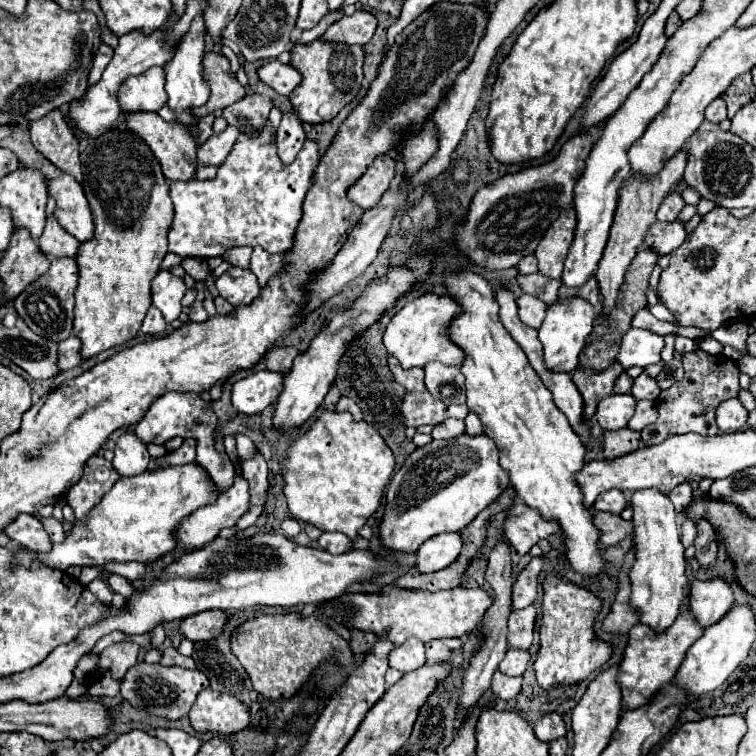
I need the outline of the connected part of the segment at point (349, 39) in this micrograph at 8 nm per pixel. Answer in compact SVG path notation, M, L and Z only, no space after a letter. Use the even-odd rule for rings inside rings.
M361 9L355 11L351 17L343 15L339 21L331 23L327 31L319 37L319 41L333 41L333 43L347 43L347 45L367 45L375 33L377 19L373 13Z

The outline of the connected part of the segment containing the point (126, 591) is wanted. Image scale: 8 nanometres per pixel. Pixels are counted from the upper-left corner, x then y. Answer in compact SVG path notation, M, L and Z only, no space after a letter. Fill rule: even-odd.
M109 574L108 585L113 592L123 595L126 599L129 599L134 592L130 582L126 578L117 574Z

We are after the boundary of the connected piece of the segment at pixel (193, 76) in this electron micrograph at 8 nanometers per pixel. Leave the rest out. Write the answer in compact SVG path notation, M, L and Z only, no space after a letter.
M195 19L189 33L181 43L177 45L177 51L173 59L165 65L167 71L167 81L165 81L165 91L169 95L169 109L173 111L187 111L193 113L193 109L201 107L209 99L209 83L205 79L205 69L203 69L203 55L205 55L205 25L201 19Z

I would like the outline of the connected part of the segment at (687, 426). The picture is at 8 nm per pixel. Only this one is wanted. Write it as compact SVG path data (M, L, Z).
M705 351L683 353L681 361L683 361L685 377L681 379L681 383L675 383L673 387L661 391L655 403L659 411L659 419L641 431L643 445L657 445L665 441L669 435L681 435L681 433L719 435L719 427L715 423L715 411L719 403L739 395L741 369L737 367L737 361L725 359L721 355L713 357L707 355Z

